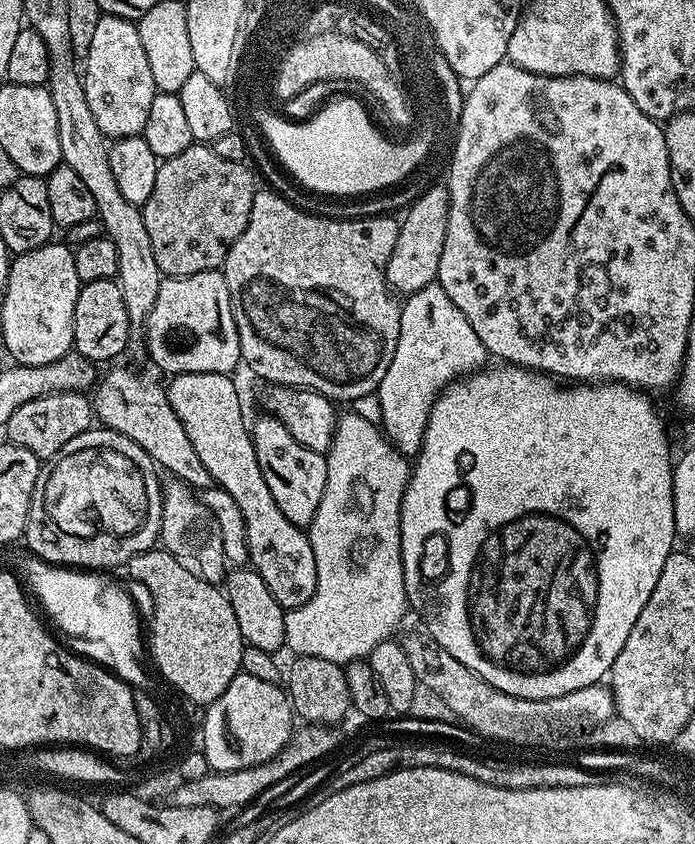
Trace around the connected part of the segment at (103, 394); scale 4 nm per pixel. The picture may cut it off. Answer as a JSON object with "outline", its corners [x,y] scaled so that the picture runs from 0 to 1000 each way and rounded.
{"outline":[[[161,436],[142,447],[137,456],[135,493],[151,507],[163,507],[165,512],[181,514],[232,556],[247,555],[246,563],[252,568],[282,581],[306,577],[305,563],[291,552],[291,543],[279,538],[279,528],[273,528],[273,519],[268,519],[268,509],[250,491],[250,481],[245,481],[242,467],[235,454],[217,450],[190,436]]]}

